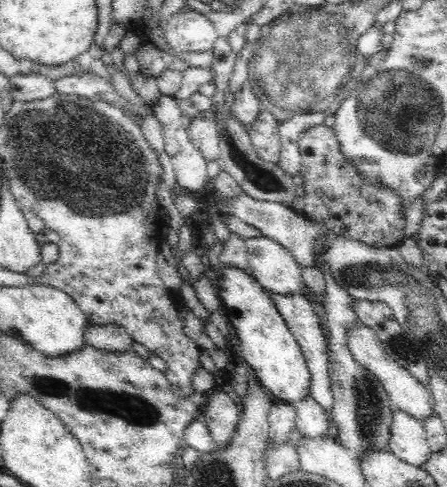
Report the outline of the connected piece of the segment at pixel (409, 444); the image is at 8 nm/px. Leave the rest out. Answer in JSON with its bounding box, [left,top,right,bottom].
[390,409,431,469]

